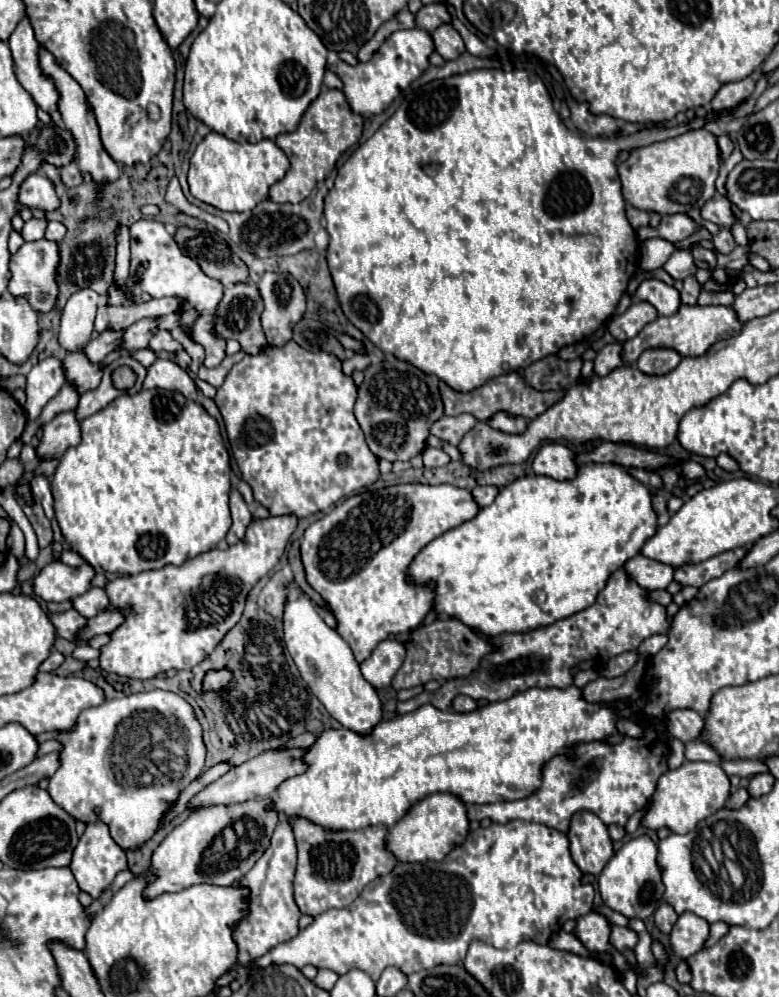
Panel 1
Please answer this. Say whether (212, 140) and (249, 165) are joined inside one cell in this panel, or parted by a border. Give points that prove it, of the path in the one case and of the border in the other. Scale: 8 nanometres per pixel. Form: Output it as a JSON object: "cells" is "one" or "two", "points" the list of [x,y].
{"cells":"one","points":[[247,173],[253,169]]}

